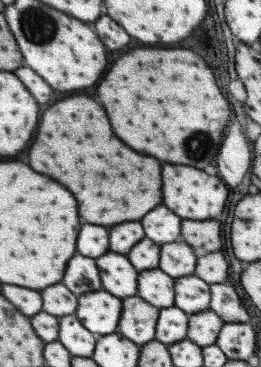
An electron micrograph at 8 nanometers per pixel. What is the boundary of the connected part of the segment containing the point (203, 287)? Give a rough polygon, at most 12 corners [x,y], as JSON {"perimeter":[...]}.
{"perimeter":[[193,274],[174,278],[173,306],[209,310],[209,286]]}

